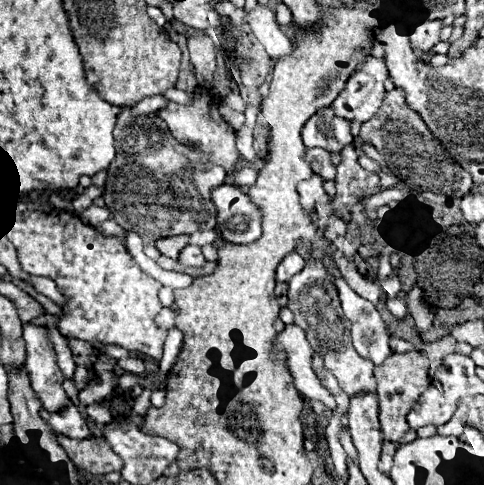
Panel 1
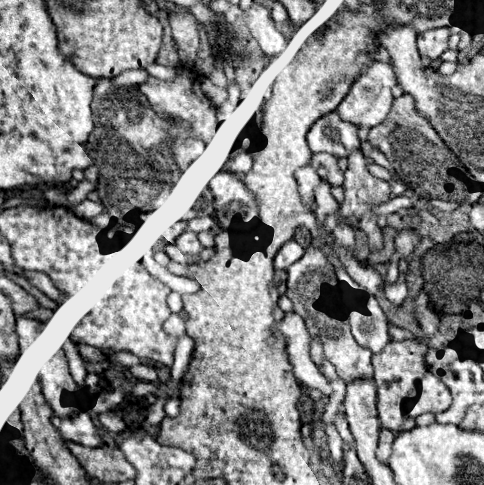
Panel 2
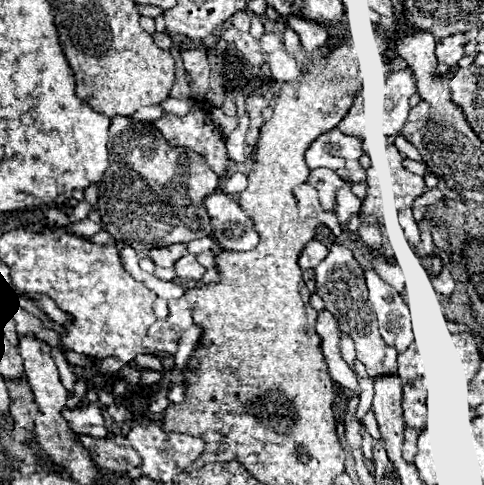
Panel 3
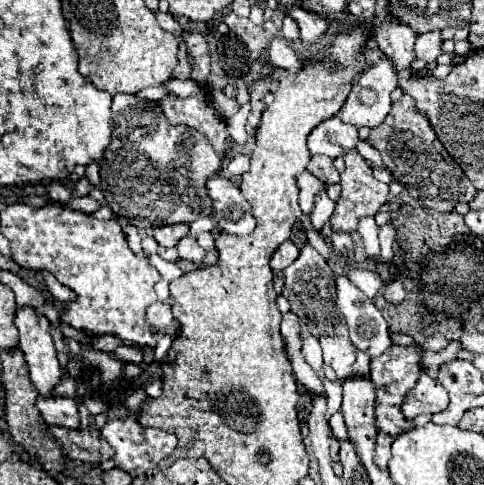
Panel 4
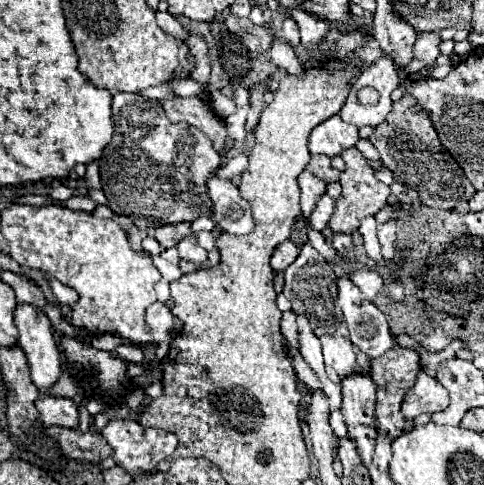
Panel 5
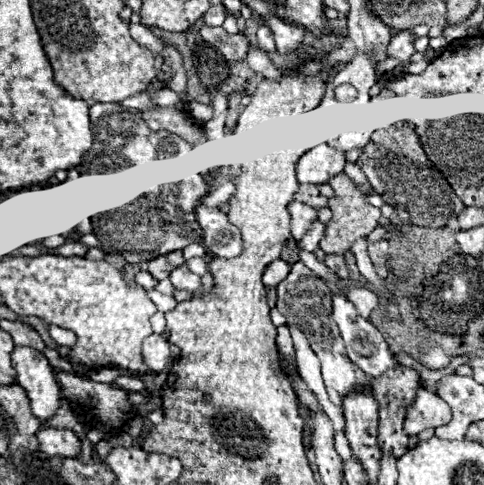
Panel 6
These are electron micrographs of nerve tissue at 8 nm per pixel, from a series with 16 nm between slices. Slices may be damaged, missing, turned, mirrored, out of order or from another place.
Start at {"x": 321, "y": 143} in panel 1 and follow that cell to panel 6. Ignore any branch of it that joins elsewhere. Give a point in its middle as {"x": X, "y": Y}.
{"x": 319, "y": 165}

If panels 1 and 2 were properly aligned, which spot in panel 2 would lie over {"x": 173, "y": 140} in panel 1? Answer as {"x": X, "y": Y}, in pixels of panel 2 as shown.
{"x": 153, "y": 115}

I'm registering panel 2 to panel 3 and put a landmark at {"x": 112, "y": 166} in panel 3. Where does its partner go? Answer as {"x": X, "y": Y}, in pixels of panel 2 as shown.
{"x": 97, "y": 127}

